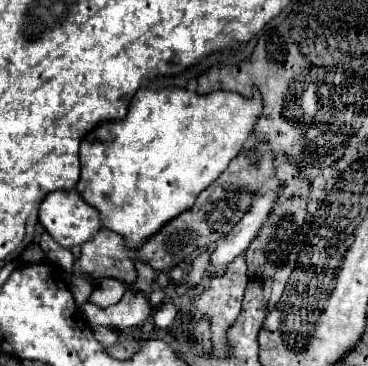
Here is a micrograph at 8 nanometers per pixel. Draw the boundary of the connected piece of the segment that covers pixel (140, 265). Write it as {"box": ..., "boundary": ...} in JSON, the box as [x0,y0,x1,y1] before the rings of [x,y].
{"box":[135,260,157,292],"boundary":[[[135,260],[135,270],[137,270],[137,280],[135,280],[135,290],[139,292],[149,292],[155,278],[157,278],[157,272],[145,264],[143,260]]]}

